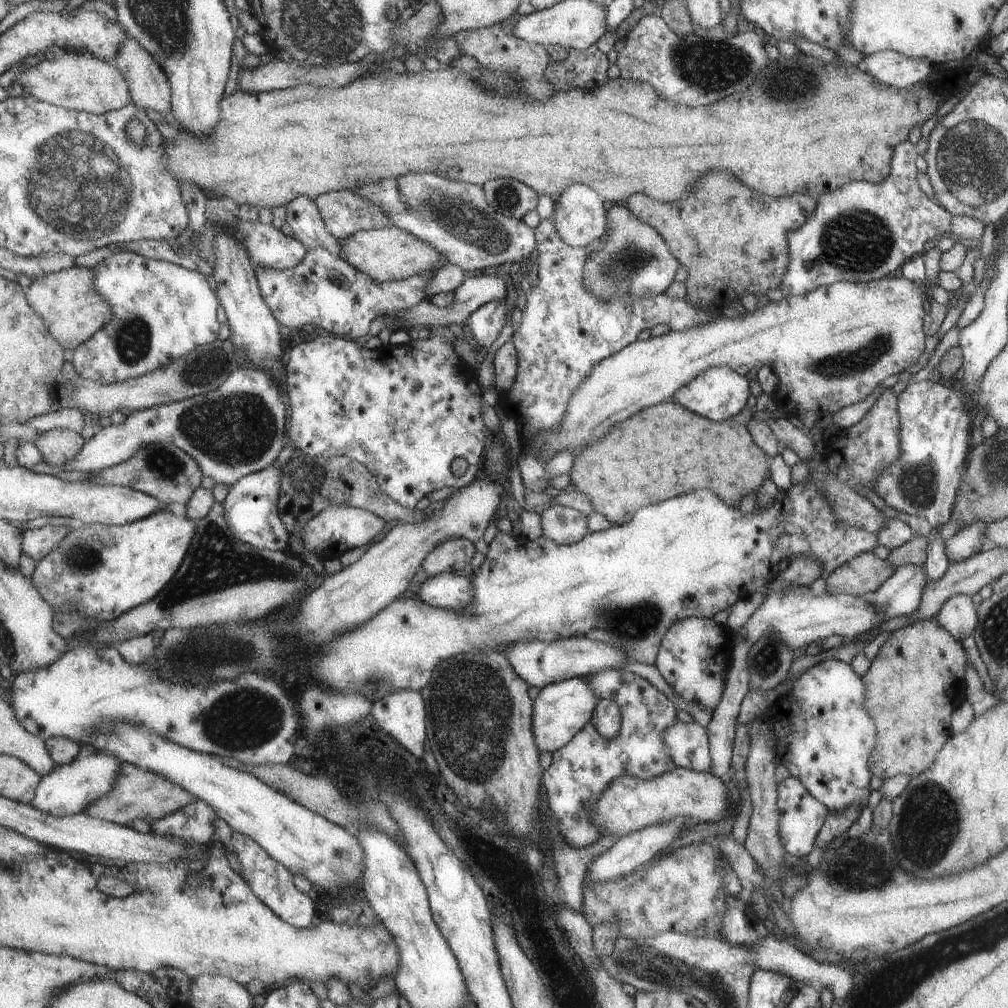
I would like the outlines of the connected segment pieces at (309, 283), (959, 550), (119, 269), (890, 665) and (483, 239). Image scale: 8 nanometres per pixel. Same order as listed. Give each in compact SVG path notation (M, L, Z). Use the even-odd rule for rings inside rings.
M323 247L309 249L297 268L256 268L264 299L283 326L295 331L303 324L313 324L321 332L352 341L367 336L371 322L377 316L395 316L397 311L425 300L425 286L435 272L423 276L413 275L398 281L379 282L349 264L343 256L334 255Z
M973 521L944 540L944 553L947 560L954 563L977 553L985 536L986 525L983 521Z
M120 251L115 255L105 258L97 264L97 266L95 266L95 270L98 272L96 276L96 289L112 306L114 317L112 322L105 325L99 333L95 333L88 341L82 342L74 350L72 363L76 372L84 379L94 380L102 385L112 385L115 383L125 382L132 378L143 377L146 374L156 371L157 369L172 365L173 362L179 361L181 357L193 352L197 347L215 342L217 338L219 338L219 328L221 328L221 322L219 322L219 318L217 318L217 310L219 310L220 298L218 297L218 292L215 289L215 283L209 276L201 274L198 270L194 271L183 268L177 264L167 261L153 260L130 251Z
M931 618L915 621L909 625L905 625L903 628L892 631L890 637L879 647L876 656L873 657L870 663L871 666L867 669L867 672L865 672L863 676L860 676L862 682L865 684L866 700L864 706L866 711L870 714L870 717L873 718L874 727L877 730L877 742L870 754L869 768L873 771L873 774L878 776L881 780L895 777L898 774L913 777L932 765L937 752L941 750L945 741L948 740L949 734L951 734L951 732L949 732L949 718L951 718L951 712L953 712L953 708L955 708L957 704L961 704L963 698L965 698L963 672L965 672L966 666L968 665L965 652L963 651L960 640L954 639L944 627L935 619Z
M409 174L405 178L366 183L362 187L354 187L353 190L377 203L389 215L389 218L392 218L394 226L425 239L441 251L441 254L448 258L448 262L457 264L463 270L476 270L479 273L489 266L497 266L505 262L519 263L536 248L535 230L527 228L521 219L511 219L494 211L481 192L481 188L473 184L451 182L435 174Z

